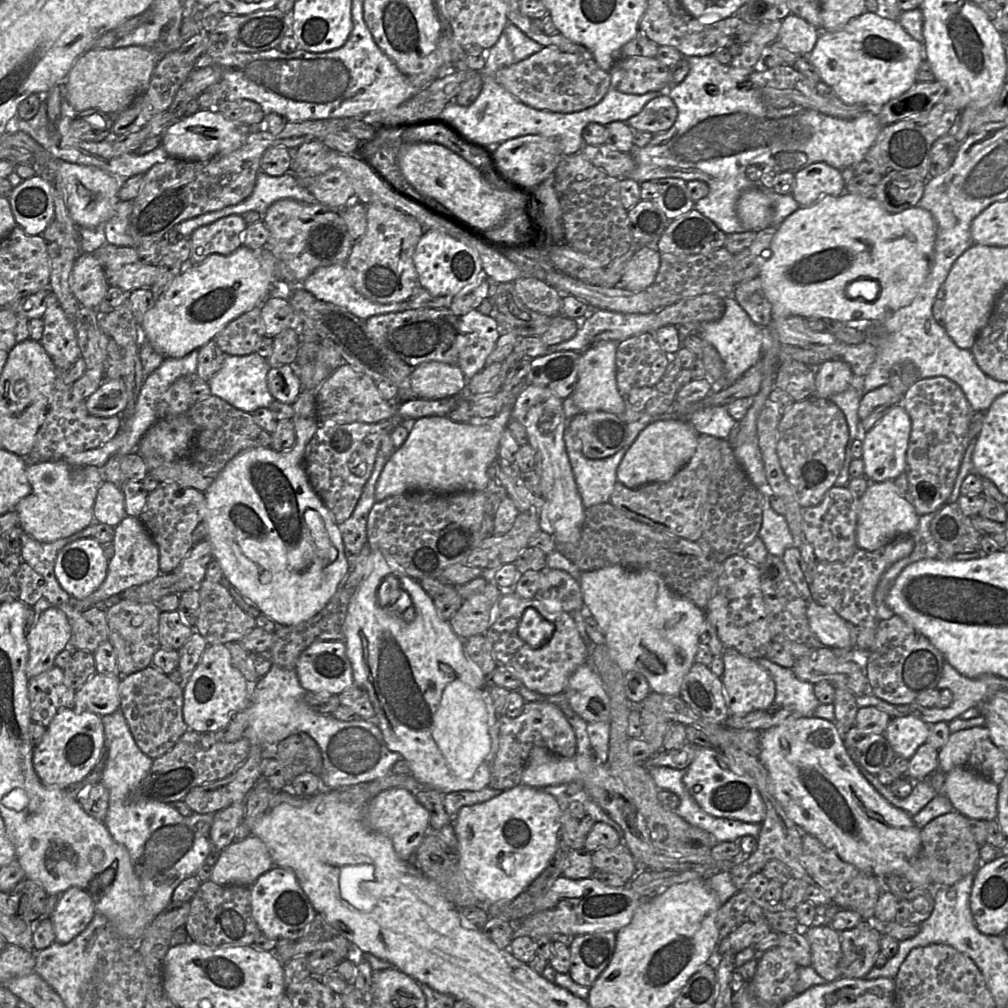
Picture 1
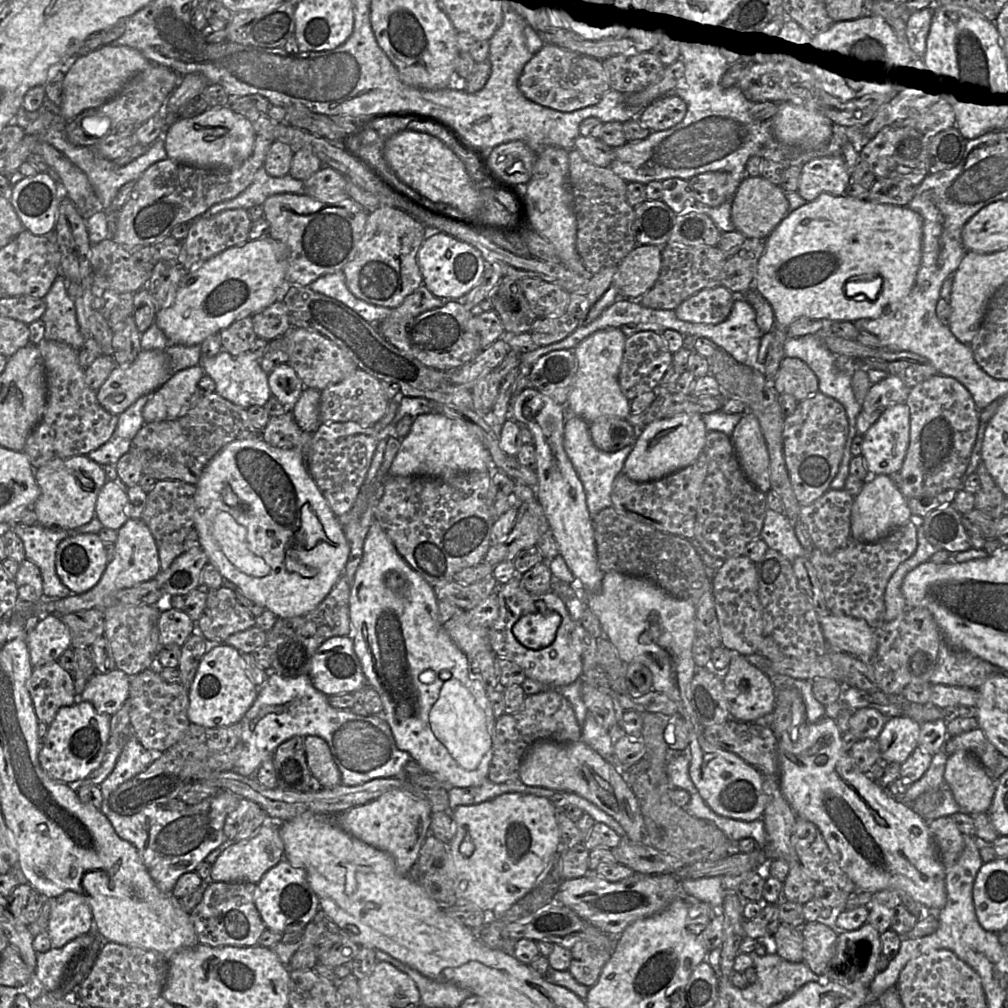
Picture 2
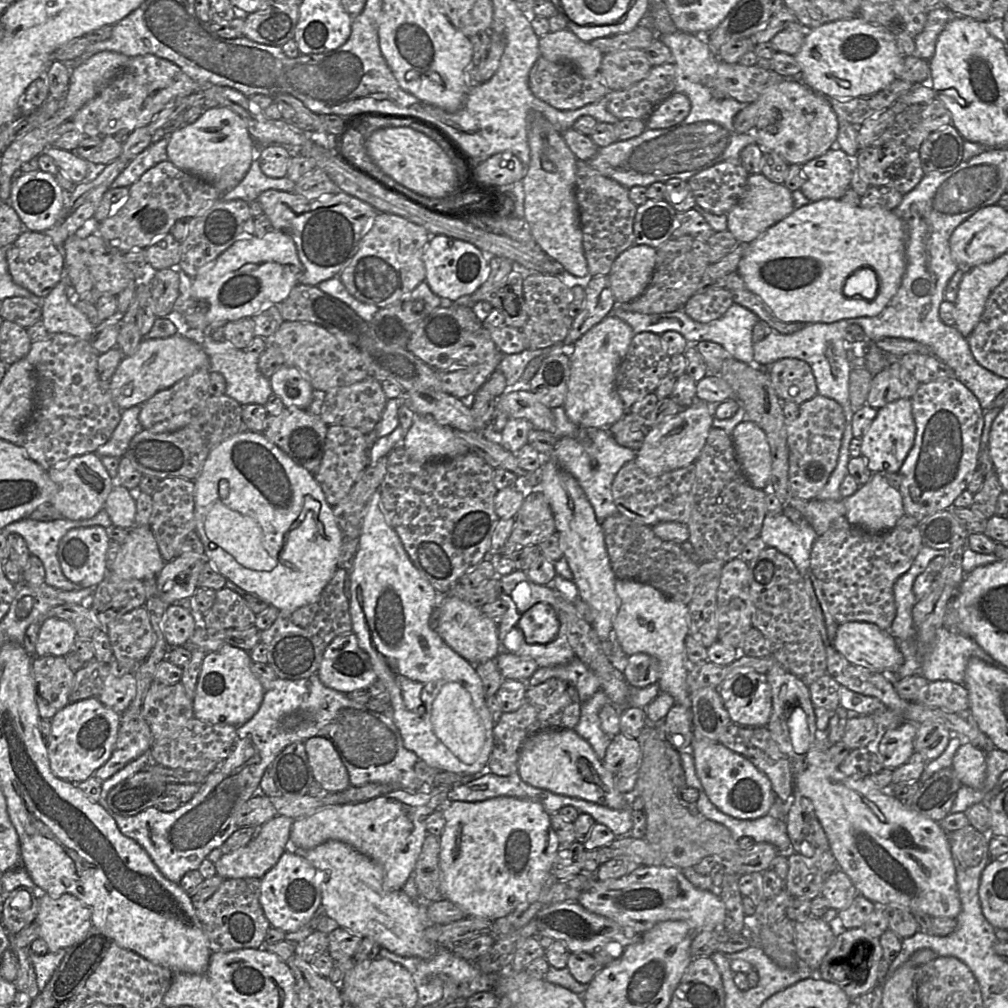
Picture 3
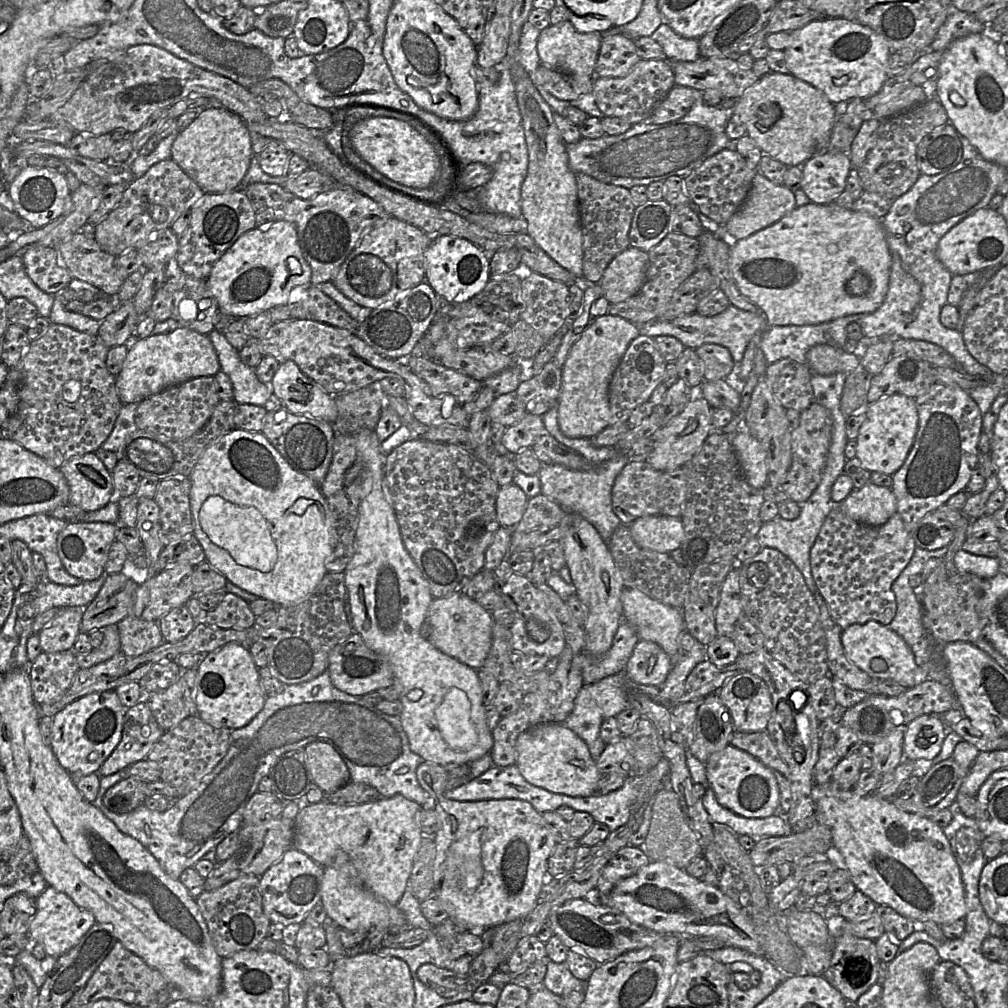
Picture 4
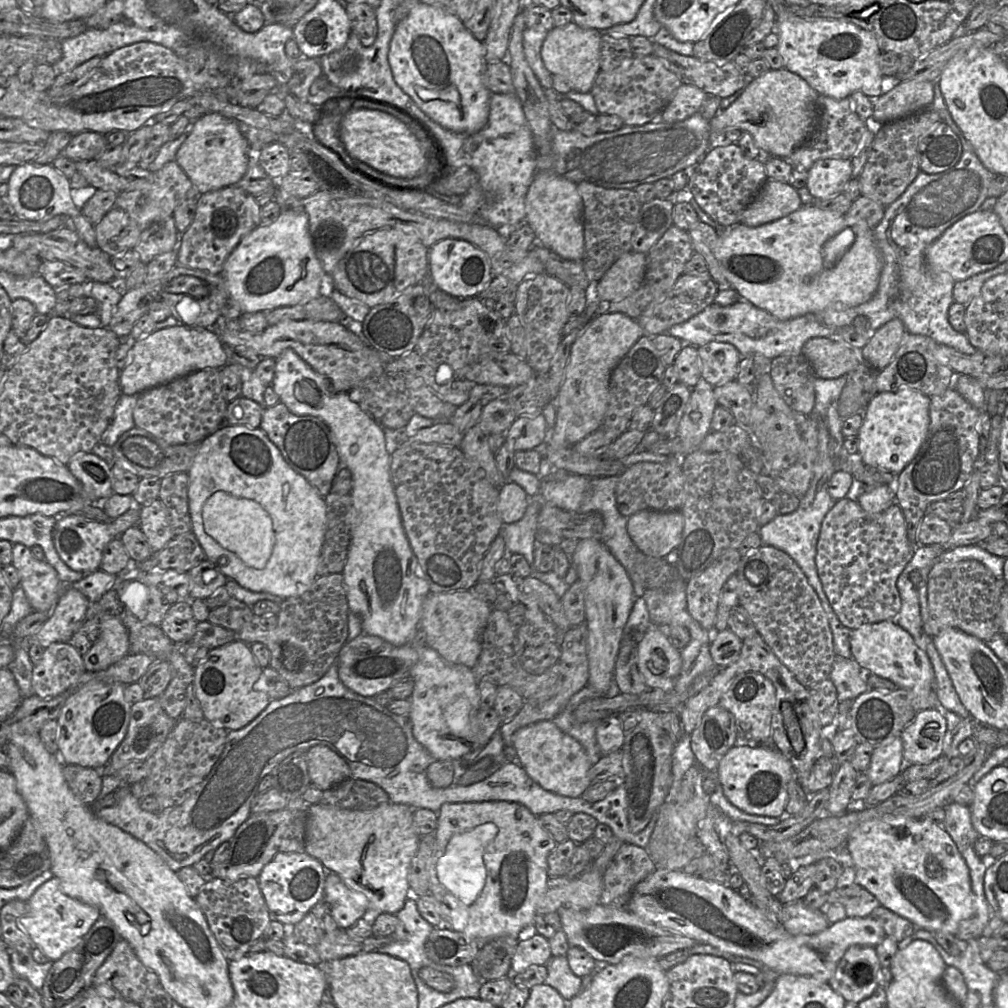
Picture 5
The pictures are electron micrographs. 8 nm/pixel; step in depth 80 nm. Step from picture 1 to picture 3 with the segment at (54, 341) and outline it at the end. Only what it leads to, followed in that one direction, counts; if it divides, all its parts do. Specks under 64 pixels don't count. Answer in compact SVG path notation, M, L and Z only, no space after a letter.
M64 260L61 280L44 298L41 320L48 333L64 333L89 341L95 326L67 297L69 283Z

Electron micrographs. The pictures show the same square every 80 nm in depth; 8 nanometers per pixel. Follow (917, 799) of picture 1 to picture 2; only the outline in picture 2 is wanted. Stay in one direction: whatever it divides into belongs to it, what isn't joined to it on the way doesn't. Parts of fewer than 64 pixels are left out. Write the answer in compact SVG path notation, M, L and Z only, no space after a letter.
M942 749L934 754L923 776L913 782L905 794L893 795L894 798L902 804L909 804L922 793L942 787L947 758L948 755Z

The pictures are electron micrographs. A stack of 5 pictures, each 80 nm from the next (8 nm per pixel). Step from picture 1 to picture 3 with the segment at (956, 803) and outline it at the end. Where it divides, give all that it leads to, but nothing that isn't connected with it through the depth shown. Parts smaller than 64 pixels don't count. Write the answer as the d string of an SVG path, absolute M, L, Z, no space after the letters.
M964 743L955 752L951 767L964 786L983 789L986 779L985 752L972 745Z

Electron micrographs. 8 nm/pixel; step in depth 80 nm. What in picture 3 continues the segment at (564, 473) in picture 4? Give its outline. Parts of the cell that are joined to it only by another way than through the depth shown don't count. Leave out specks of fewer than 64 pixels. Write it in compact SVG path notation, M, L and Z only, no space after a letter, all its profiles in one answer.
M587 428L587 436L583 439L559 438L551 460L577 480L601 524L607 517L619 513L613 502L612 483L618 471L634 461L635 456L634 450L618 445L607 429Z

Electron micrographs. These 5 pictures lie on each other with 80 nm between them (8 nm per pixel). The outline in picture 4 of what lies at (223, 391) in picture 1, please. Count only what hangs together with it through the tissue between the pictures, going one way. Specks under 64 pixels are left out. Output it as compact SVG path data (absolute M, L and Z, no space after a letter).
M213 329L208 334L217 353L220 370L227 374L232 382L235 403L263 406L272 394L271 381L261 382L255 373L255 367L243 363L239 352L228 343L223 333Z

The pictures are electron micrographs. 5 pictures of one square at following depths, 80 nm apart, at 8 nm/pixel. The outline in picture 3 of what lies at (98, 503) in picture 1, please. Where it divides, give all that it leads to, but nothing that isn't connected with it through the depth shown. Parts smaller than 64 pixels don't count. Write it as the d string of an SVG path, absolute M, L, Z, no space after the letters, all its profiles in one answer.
M114 485L106 499L104 510L116 527L131 529L135 525L135 492L121 485Z

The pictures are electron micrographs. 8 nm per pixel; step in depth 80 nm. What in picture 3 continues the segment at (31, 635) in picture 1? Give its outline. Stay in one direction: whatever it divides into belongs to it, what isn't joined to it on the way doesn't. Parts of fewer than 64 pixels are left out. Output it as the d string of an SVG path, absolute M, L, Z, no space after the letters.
M47 618L40 624L35 657L63 656L74 650L78 640L74 626L58 618Z

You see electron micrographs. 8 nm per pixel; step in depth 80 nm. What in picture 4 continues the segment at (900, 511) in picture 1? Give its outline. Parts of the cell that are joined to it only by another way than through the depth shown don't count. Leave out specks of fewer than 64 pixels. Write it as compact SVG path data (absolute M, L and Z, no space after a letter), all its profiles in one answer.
M872 482L854 489L842 504L850 518L873 527L885 524L897 512L892 489Z

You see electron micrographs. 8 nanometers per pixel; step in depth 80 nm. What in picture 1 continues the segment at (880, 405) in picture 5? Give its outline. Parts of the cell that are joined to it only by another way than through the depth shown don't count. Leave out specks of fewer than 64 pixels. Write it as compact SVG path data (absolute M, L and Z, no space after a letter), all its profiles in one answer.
M902 404L890 407L882 419L862 434L864 476L870 482L894 480L906 469L906 452L911 434L911 418Z

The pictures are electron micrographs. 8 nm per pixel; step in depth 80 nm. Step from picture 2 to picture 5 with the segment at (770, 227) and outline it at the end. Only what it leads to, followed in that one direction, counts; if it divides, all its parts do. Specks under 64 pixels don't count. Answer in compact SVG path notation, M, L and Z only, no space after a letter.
M768 178L742 213L740 223L757 227L783 218L802 207L797 189Z

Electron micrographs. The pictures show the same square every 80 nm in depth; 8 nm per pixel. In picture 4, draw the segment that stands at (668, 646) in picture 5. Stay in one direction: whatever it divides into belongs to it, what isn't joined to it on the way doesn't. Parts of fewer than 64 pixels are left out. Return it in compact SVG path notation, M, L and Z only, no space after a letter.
M639 640L626 665L626 672L636 684L662 686L672 668L670 656L657 643Z

